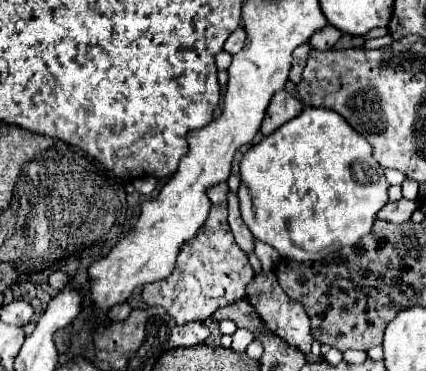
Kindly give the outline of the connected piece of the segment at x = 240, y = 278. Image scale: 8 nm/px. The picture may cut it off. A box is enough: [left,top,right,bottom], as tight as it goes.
[143,182,255,324]

